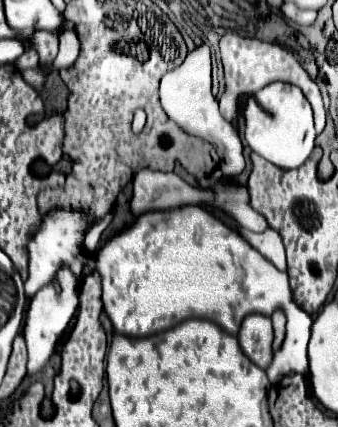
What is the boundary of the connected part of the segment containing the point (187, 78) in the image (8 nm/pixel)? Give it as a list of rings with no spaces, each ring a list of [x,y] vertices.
[[[203,43],[201,47],[191,51],[177,69],[163,75],[159,93],[161,93],[161,105],[163,105],[165,113],[183,131],[187,131],[189,135],[207,139],[211,145],[215,145],[215,149],[221,157],[218,168],[223,175],[237,177],[245,169],[239,133],[227,119],[223,119],[223,115],[219,113],[219,107],[217,107],[217,99],[211,93],[211,53],[209,53],[207,43]]]

